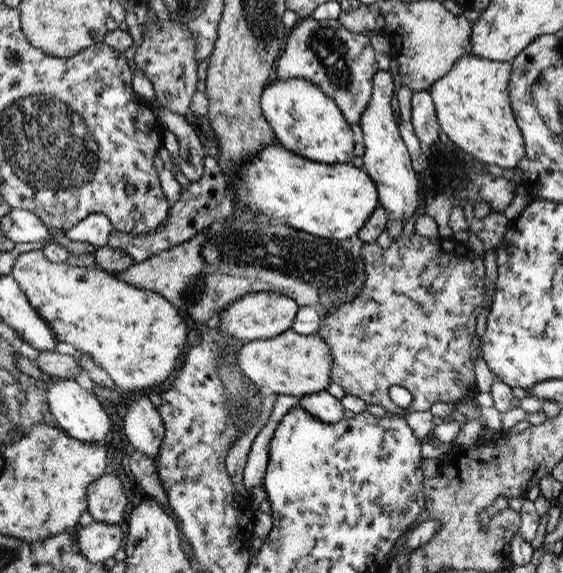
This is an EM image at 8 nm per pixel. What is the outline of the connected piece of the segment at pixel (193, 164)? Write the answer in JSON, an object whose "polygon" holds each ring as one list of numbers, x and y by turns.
{"polygon":[[161,105,157,111,157,118,166,130,173,132,177,137,180,146,178,166,181,172,190,182,199,180,204,172,207,153,191,124,185,120,184,115,171,112]]}

